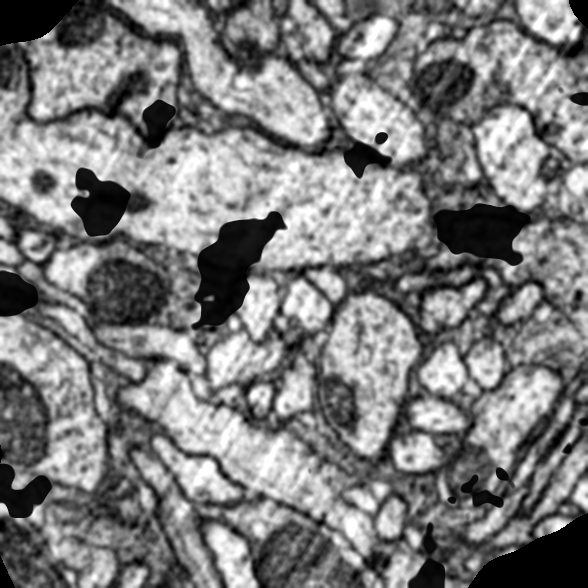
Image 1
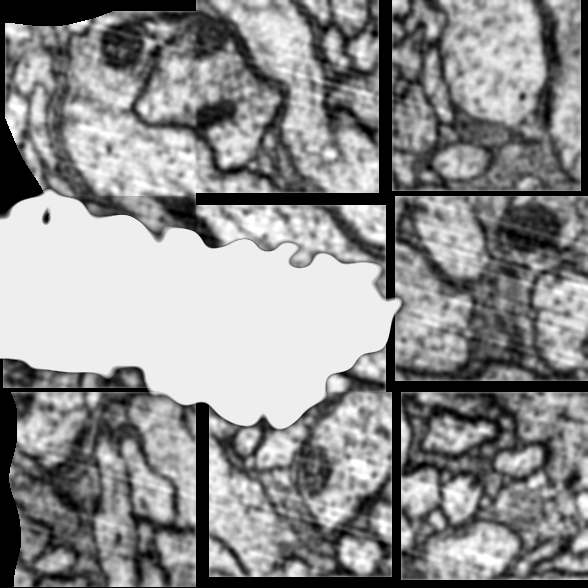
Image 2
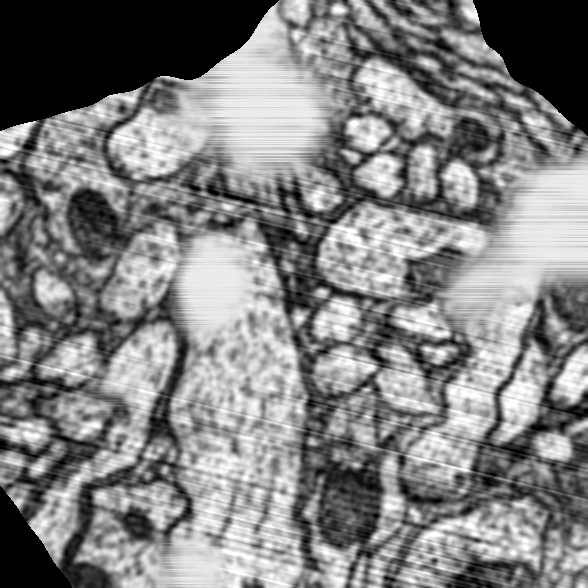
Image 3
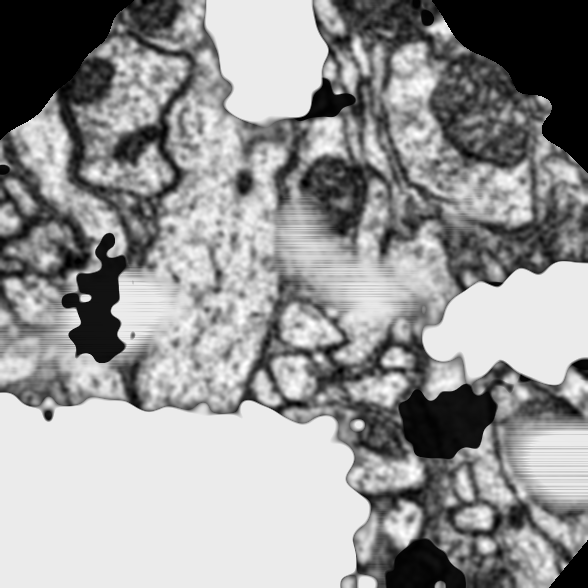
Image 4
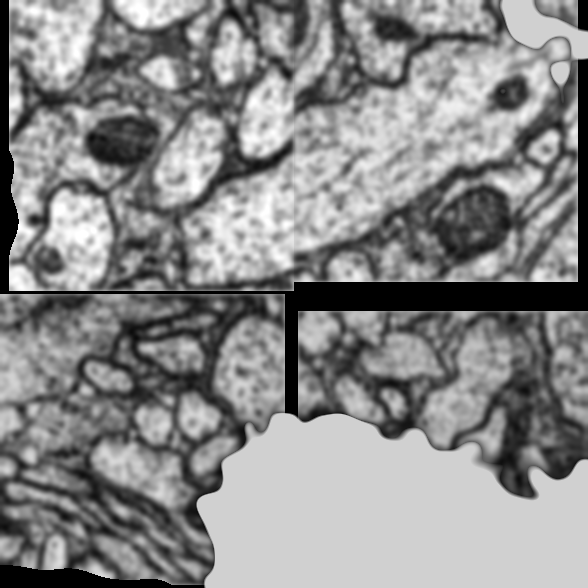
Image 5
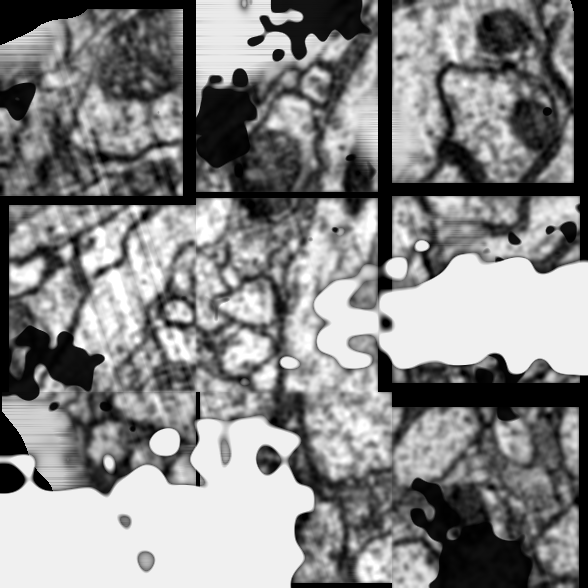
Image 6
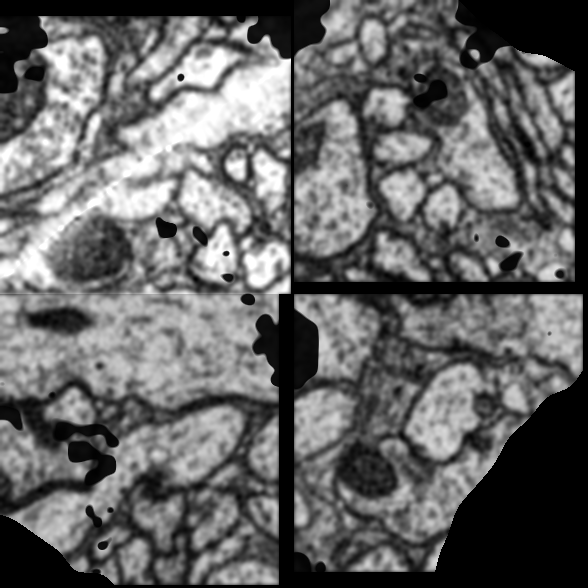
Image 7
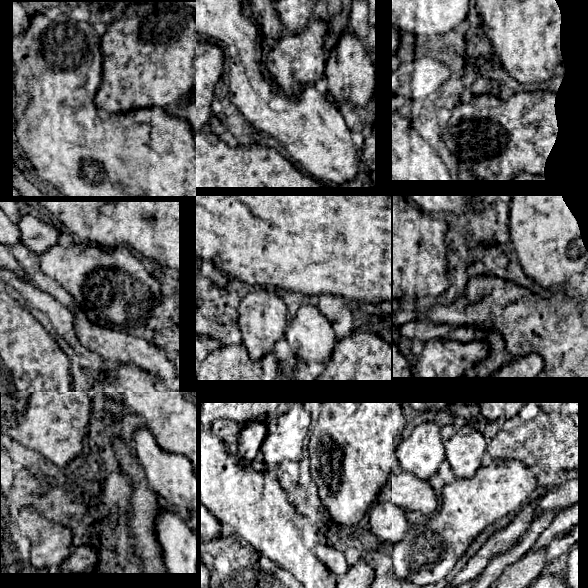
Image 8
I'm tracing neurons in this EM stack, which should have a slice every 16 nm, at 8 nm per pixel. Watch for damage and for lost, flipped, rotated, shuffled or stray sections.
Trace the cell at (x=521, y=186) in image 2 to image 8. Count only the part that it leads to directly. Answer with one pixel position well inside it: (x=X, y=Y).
(x=483, y=86)

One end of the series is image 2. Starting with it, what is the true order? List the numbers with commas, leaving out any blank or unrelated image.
2, 6, 7, 1, 4, 8, 5, 3

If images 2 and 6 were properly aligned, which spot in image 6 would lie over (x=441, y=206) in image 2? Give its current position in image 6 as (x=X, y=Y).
(x=453, y=424)

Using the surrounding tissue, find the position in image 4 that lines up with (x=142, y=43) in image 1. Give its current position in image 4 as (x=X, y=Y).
(x=87, y=145)

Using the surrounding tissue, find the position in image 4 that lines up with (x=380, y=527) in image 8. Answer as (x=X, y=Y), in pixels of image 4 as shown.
(x=414, y=513)

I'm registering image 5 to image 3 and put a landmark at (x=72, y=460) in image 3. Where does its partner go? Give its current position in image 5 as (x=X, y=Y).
(x=303, y=1)

